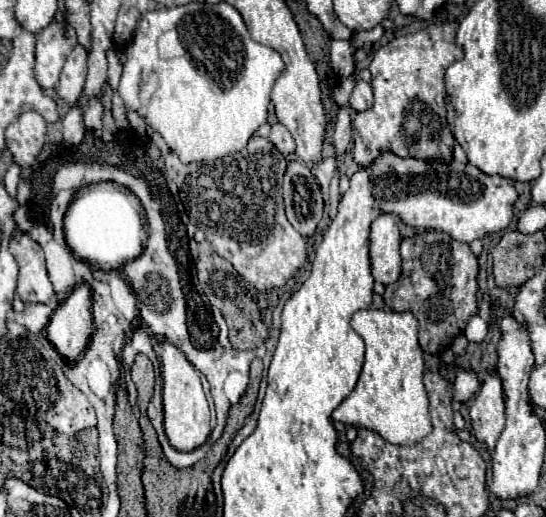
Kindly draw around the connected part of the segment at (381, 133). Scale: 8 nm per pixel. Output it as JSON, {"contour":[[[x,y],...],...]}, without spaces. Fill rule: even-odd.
{"contour":[[[443,22],[443,24],[431,24],[425,30],[419,30],[415,34],[407,34],[401,38],[395,38],[387,46],[381,46],[369,64],[369,70],[373,74],[371,86],[375,92],[375,104],[373,108],[361,112],[353,120],[353,160],[359,166],[369,166],[381,152],[393,152],[401,158],[417,158],[417,160],[441,160],[449,162],[453,160],[453,144],[455,138],[447,124],[447,110],[445,110],[445,70],[449,64],[461,60],[463,52],[461,46],[455,44],[455,24]]]}

